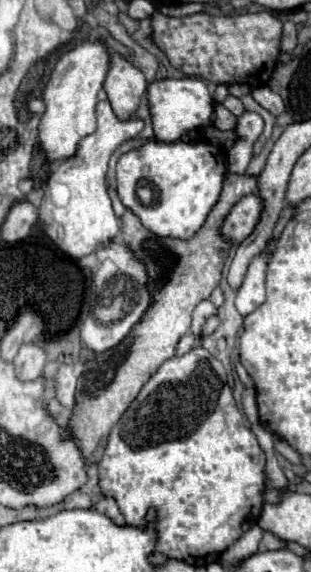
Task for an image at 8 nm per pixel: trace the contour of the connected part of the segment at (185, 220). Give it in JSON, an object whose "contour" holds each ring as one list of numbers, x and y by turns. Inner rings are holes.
{"contour":[[148,141,120,157,116,165,116,191,126,209,158,237,192,239,222,193,226,175,224,151,208,143]]}

